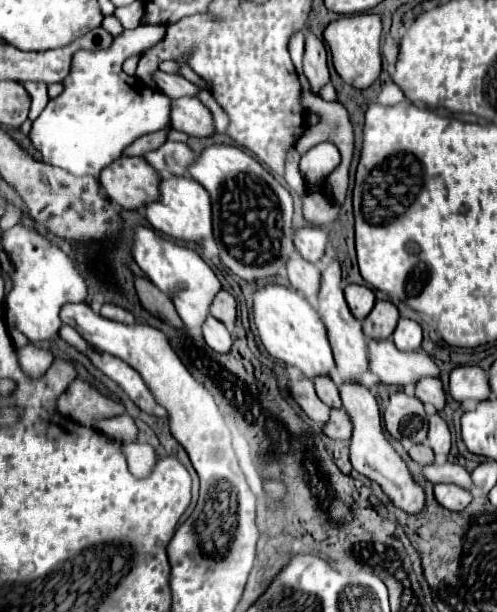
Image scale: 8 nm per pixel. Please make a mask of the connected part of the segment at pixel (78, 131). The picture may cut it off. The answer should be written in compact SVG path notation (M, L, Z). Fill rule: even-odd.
M158 25L136 27L114 39L112 47L78 51L72 73L64 79L64 93L50 99L40 117L32 123L30 139L42 153L42 161L62 167L74 175L94 175L116 161L138 137L164 129L170 121L170 97L148 87L138 77L122 71L124 59L140 55L158 43Z

